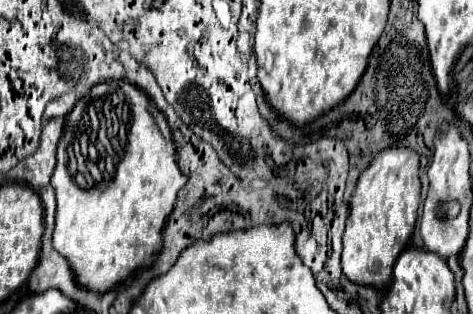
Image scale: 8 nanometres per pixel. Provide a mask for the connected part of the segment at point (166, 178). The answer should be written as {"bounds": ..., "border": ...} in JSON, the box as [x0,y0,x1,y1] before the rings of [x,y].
{"bounds":[51,79,187,293],"border":[[[125,79],[103,81],[95,87],[91,87],[91,91],[87,95],[83,95],[75,103],[73,111],[65,117],[63,135],[61,135],[61,141],[57,147],[57,165],[55,165],[53,179],[51,179],[51,185],[55,189],[55,197],[57,197],[57,221],[55,221],[55,231],[53,231],[53,247],[55,247],[55,251],[59,251],[59,255],[63,255],[69,261],[69,265],[77,277],[77,283],[81,287],[87,287],[89,291],[103,293],[103,291],[113,289],[117,283],[125,281],[125,277],[131,275],[137,267],[151,265],[153,255],[161,249],[159,247],[161,245],[161,229],[163,229],[167,217],[171,215],[177,195],[185,187],[185,183],[187,183],[187,177],[179,171],[179,167],[175,163],[175,143],[173,143],[171,129],[167,125],[167,119],[161,111],[157,111],[155,103],[149,99],[149,95]]]}

